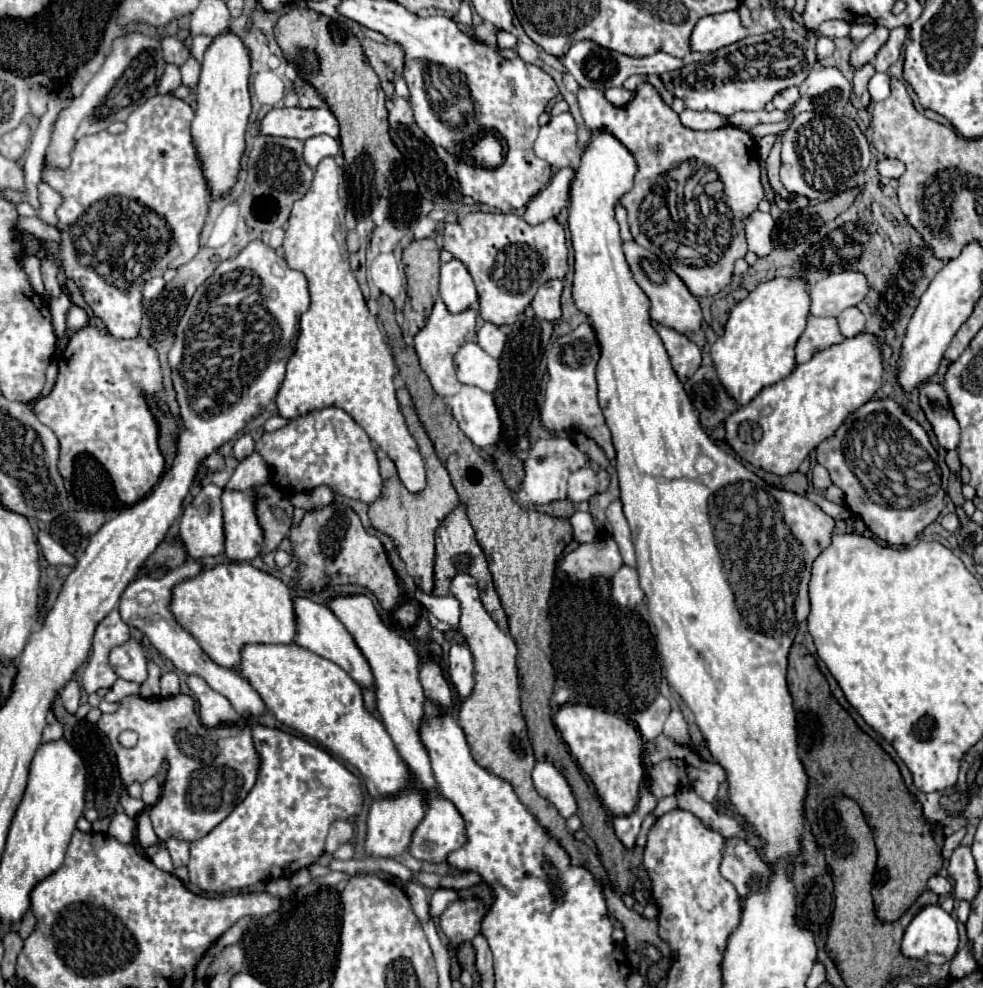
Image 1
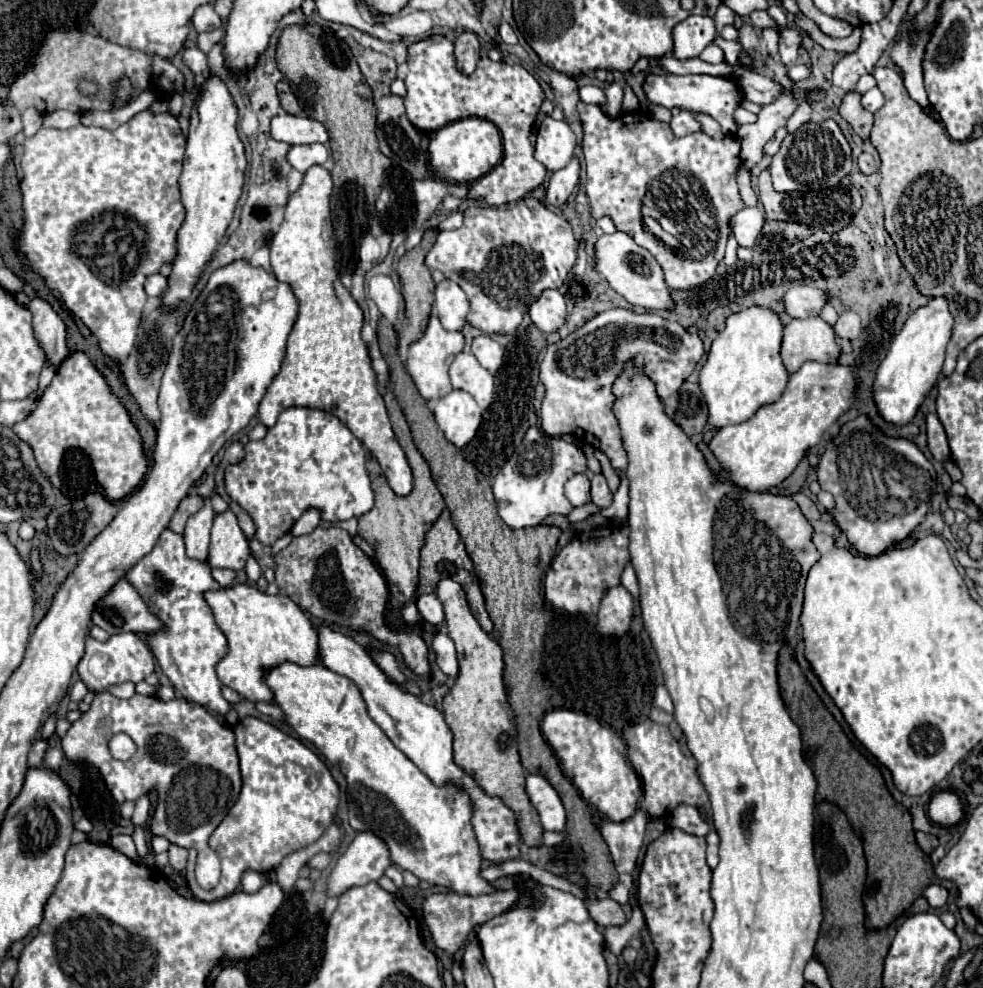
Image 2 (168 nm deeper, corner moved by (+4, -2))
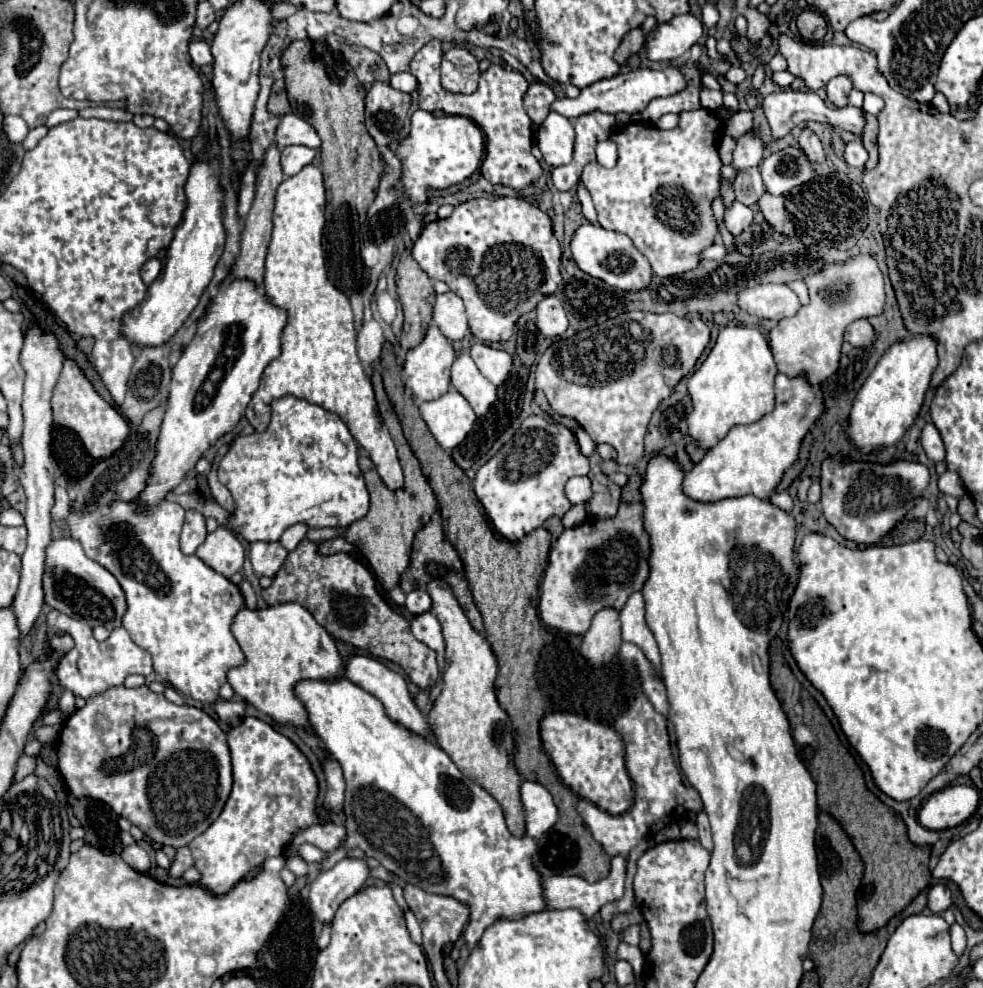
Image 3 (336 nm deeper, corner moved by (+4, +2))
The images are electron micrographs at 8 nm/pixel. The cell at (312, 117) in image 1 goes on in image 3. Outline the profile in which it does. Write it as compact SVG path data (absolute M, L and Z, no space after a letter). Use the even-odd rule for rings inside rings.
M286 114L280 118L280 124L276 128L276 144L280 148L290 146L290 144L320 148L320 138L306 120L302 120L296 114Z

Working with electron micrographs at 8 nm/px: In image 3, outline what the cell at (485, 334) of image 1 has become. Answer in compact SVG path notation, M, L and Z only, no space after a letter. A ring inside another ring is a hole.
M478 342L472 344L470 356L482 372L482 376L486 376L494 386L500 386L512 370L512 356L504 350L496 350Z

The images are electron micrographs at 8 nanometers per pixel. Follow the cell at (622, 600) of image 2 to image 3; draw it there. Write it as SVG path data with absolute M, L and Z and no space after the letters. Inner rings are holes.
M614 608L600 610L582 638L580 654L592 668L611 665L620 650L620 614Z

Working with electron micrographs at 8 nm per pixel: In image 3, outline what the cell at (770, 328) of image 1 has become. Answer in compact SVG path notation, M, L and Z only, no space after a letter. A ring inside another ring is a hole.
M726 326L702 366L688 380L692 414L686 418L688 436L698 448L714 448L732 426L752 424L774 410L776 364L770 346L760 330Z

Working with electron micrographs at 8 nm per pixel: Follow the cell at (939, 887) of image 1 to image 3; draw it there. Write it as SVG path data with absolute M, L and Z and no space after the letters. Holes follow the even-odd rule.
M936 884L932 886L930 894L928 894L928 908L934 914L940 914L944 910L948 910L952 906L952 898L950 898L950 890L944 884Z

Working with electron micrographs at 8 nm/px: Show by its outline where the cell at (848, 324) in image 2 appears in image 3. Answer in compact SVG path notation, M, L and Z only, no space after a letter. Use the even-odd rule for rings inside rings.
M868 320L852 322L844 332L844 340L850 342L854 348L868 348L870 344L874 344L874 336L876 332Z

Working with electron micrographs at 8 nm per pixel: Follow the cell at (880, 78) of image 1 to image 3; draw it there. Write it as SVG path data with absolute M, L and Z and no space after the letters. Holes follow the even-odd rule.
M866 94L864 96L864 112L868 112L868 114L872 114L872 116L876 116L882 108L884 108L884 100L880 98L880 96L876 96L876 94Z

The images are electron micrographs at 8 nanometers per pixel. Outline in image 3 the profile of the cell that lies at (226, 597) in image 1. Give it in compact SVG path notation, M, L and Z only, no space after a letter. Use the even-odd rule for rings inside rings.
M294 602L264 610L244 608L236 616L232 632L246 656L244 666L234 668L228 674L228 682L234 692L278 724L312 732L308 712L296 698L294 688L300 680L334 682L344 678L344 660L336 648L334 638L314 620L306 608Z

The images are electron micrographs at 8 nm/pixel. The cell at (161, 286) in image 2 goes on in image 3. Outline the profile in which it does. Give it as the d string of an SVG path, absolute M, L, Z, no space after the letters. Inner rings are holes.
M150 258L144 266L142 266L142 280L146 282L146 284L150 284L158 274L160 274L160 268L162 268L162 264L160 264L160 260L158 258Z

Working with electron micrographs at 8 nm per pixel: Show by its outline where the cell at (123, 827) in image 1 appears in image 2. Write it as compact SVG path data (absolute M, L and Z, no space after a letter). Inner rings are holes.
M126 834L112 836L110 844L112 844L112 846L114 846L118 852L126 854L126 856L128 856L128 858L132 858L132 860L138 856L138 852L136 852L136 846L134 846L134 842L132 842L132 836L126 836Z

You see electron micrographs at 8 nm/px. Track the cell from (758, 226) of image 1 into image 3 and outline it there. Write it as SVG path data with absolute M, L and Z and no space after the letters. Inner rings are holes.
M732 202L726 212L724 212L724 222L726 222L726 228L738 236L744 228L748 228L752 224L754 216L752 216L752 210L740 202Z

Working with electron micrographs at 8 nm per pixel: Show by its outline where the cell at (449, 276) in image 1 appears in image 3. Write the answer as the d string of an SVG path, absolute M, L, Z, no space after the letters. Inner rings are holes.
M454 292L438 294L434 302L434 324L450 342L460 342L468 334L462 298Z

